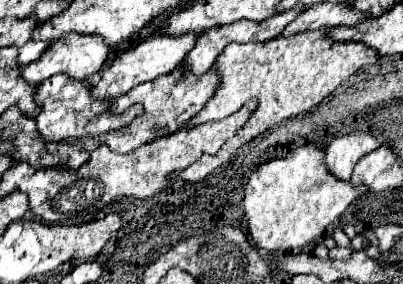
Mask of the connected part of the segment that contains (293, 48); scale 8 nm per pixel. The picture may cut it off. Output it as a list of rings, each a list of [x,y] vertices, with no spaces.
[[[313,30],[303,32],[291,38],[273,38],[271,42],[259,42],[259,44],[229,44],[223,54],[215,62],[215,70],[221,74],[221,84],[215,92],[215,98],[207,102],[207,106],[185,126],[197,126],[203,122],[211,122],[217,118],[227,118],[229,114],[237,112],[249,98],[257,98],[259,106],[253,112],[253,116],[247,120],[247,124],[241,128],[241,132],[227,140],[223,148],[215,156],[203,156],[197,160],[197,164],[191,164],[187,170],[177,172],[175,180],[189,180],[199,182],[207,177],[209,172],[219,168],[221,164],[229,162],[229,158],[249,140],[263,134],[265,130],[273,128],[281,120],[293,118],[297,114],[309,112],[313,106],[317,106],[325,96],[329,96],[343,80],[347,80],[351,74],[355,74],[363,66],[371,66],[381,56],[377,50],[371,50],[365,44],[359,42],[335,42],[329,38],[327,30]]]

